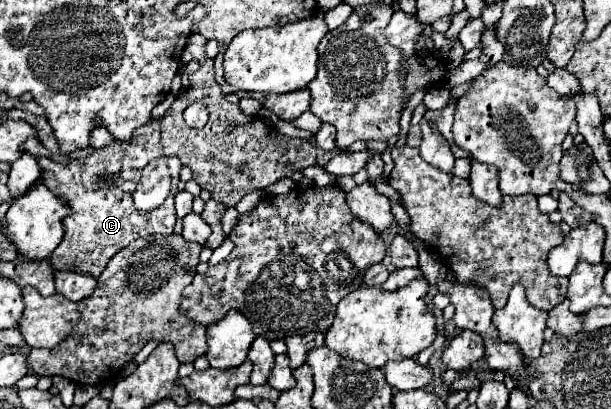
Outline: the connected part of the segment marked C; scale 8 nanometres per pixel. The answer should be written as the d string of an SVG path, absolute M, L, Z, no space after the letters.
M150 120L148 124L140 126L140 130L136 130L128 142L116 140L112 146L96 150L88 158L72 160L68 166L60 166L48 158L38 158L44 170L46 186L72 208L72 216L64 218L64 238L50 256L50 262L56 270L100 276L108 260L132 240L148 238L154 234L172 234L176 222L174 196L178 192L178 174L182 168L178 158L170 158L172 190L162 206L152 212L140 212L132 202L132 194L142 176L142 168L160 156L164 156L160 146L160 120Z

